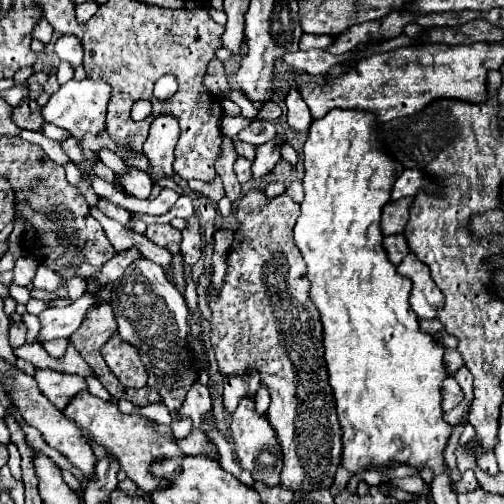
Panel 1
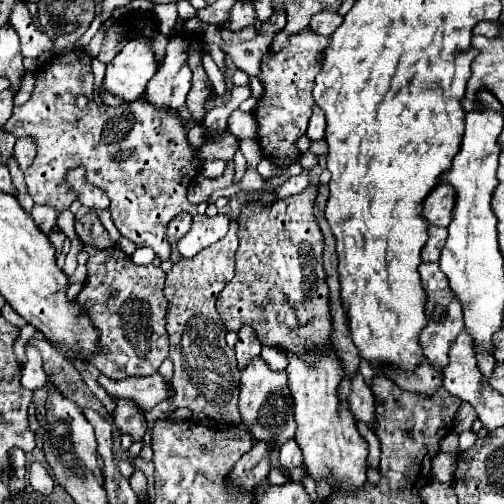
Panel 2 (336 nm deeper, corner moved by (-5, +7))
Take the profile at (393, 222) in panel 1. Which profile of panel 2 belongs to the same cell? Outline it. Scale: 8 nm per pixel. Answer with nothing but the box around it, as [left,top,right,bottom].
[422,185,454,227]

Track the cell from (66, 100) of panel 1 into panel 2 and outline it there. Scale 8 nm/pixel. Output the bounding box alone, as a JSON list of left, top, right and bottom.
[104,39,156,101]

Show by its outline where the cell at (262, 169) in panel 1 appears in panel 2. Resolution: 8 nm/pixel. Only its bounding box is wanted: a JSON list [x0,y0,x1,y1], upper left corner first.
[306,105,326,141]

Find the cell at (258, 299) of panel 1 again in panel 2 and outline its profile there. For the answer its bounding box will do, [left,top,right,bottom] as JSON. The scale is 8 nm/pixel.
[216,185,336,361]

